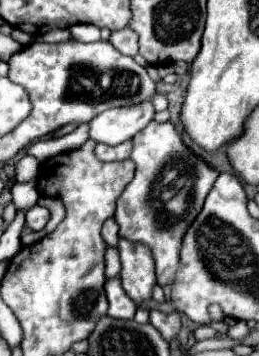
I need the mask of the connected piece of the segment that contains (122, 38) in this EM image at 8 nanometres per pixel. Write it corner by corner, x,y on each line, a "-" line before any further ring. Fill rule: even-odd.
122,28
122,30
112,32
110,44
126,56
136,56
138,54
138,34
130,28

